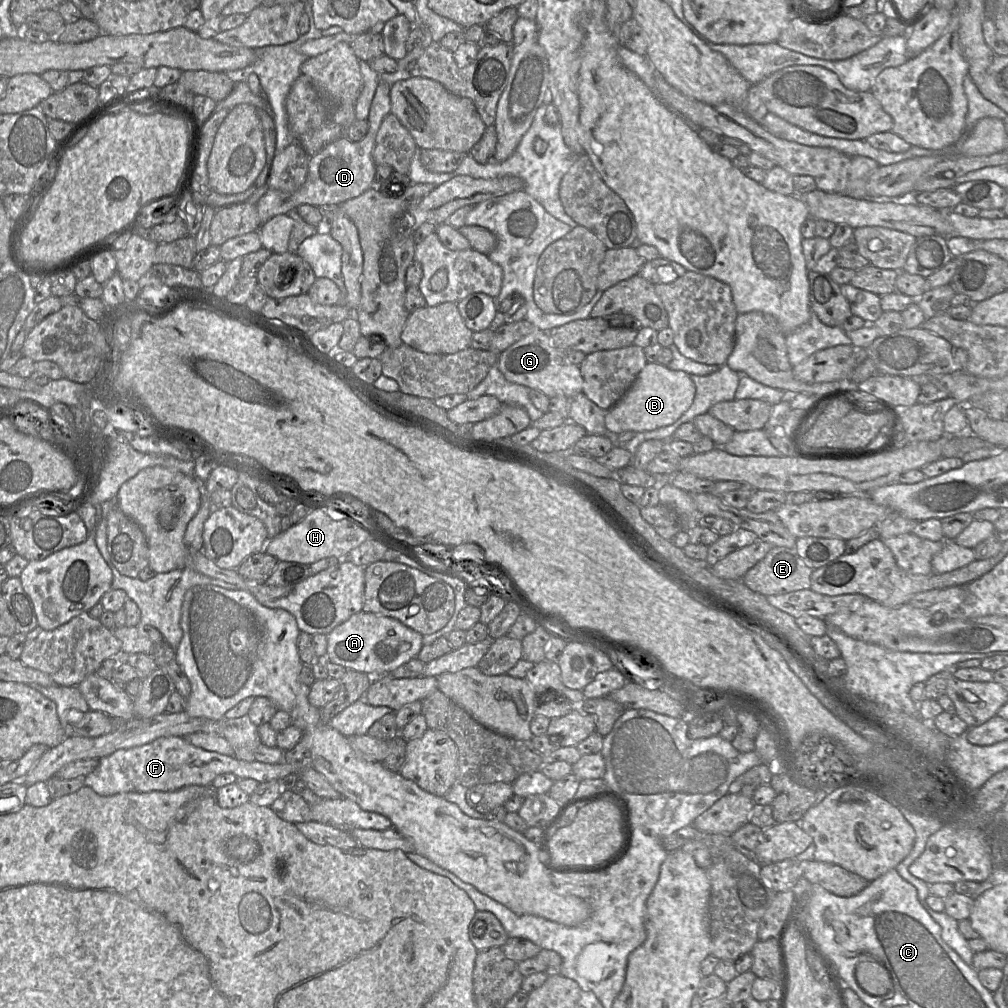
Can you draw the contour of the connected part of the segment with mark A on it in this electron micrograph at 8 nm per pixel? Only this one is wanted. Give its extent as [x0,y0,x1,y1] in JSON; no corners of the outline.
[327,611,423,677]

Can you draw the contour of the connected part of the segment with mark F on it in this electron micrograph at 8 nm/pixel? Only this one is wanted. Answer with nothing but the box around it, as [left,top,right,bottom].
[84,736,307,796]

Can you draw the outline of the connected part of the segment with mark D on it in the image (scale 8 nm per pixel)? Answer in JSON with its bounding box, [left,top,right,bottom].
[256,81,391,226]

